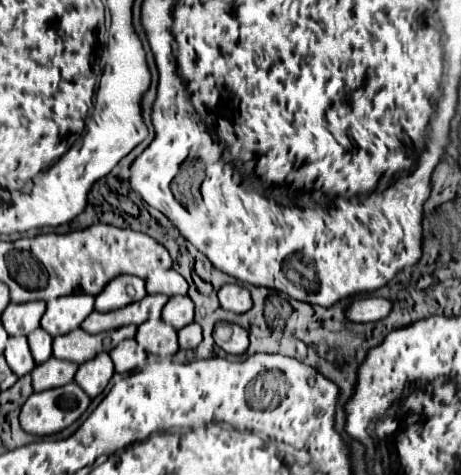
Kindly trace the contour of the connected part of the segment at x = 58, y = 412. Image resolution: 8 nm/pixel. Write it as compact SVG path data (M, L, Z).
M67 383L57 389L33 393L25 401L19 421L27 433L53 435L77 421L89 403L89 395L77 383Z

